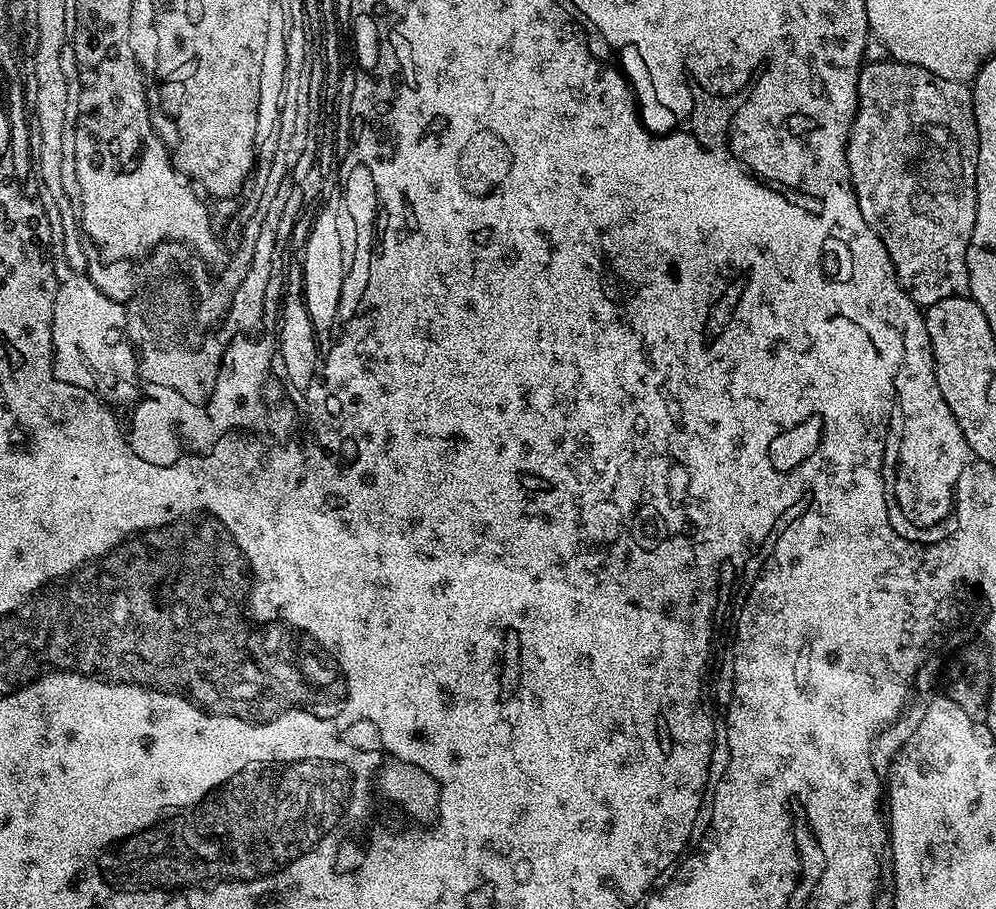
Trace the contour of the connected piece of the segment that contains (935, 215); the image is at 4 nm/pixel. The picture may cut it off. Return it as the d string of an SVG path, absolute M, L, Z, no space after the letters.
M891 58L880 64L865 63L860 69L858 80L858 98L860 105L856 108L856 121L852 124L852 133L848 136L848 169L854 186L854 194L858 198L858 210L862 210L862 218L882 238L886 250L892 255L892 265L901 286L914 303L927 306L934 302L942 302L942 298L967 296L968 291L968 247L974 234L974 218L978 210L978 190L976 189L976 167L978 166L978 126L974 118L974 102L971 87L963 80L938 78L938 74L930 74L930 70L922 70L922 66L902 64Z

